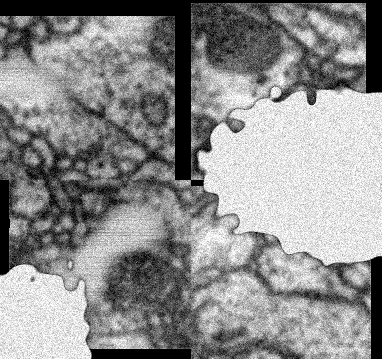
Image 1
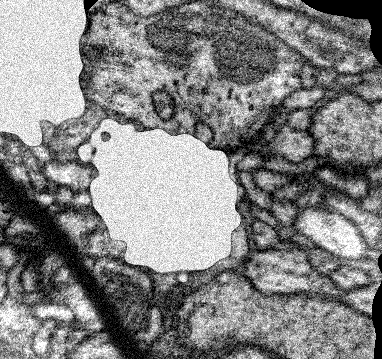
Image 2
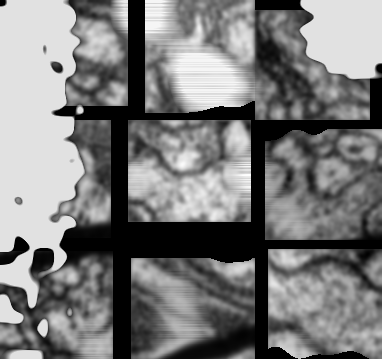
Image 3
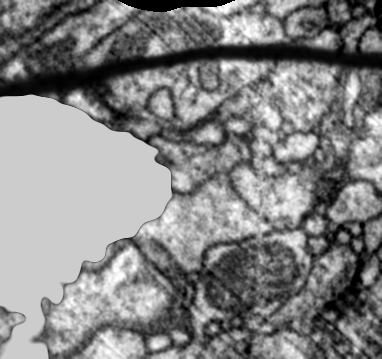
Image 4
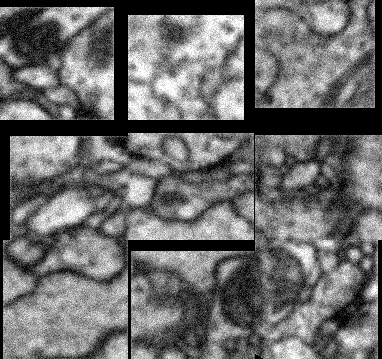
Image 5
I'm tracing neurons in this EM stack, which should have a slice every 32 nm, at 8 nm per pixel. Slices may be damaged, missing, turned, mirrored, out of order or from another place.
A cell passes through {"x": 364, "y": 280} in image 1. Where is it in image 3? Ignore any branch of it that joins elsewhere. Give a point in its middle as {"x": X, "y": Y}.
{"x": 117, "y": 97}

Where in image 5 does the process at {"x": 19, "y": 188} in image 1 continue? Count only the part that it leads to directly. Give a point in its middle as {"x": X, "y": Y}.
{"x": 373, "y": 238}

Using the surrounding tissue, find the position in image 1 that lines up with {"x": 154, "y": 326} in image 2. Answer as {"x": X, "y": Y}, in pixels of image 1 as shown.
{"x": 189, "y": 300}

